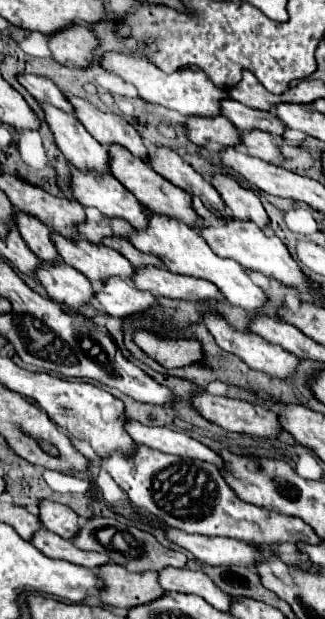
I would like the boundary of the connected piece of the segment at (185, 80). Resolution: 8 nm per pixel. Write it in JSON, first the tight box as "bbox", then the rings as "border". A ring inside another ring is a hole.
{"bbox":[101,52,229,116],"border":[[[105,52],[101,58],[101,68],[133,84],[139,92],[139,98],[153,104],[161,104],[183,116],[217,116],[221,114],[219,102],[229,96],[227,90],[213,86],[213,82],[209,82],[209,78],[203,74],[201,68],[193,68],[193,66],[185,66],[181,70],[175,70],[173,74],[165,74],[161,68],[157,68],[145,58],[133,58],[119,52]]]}

